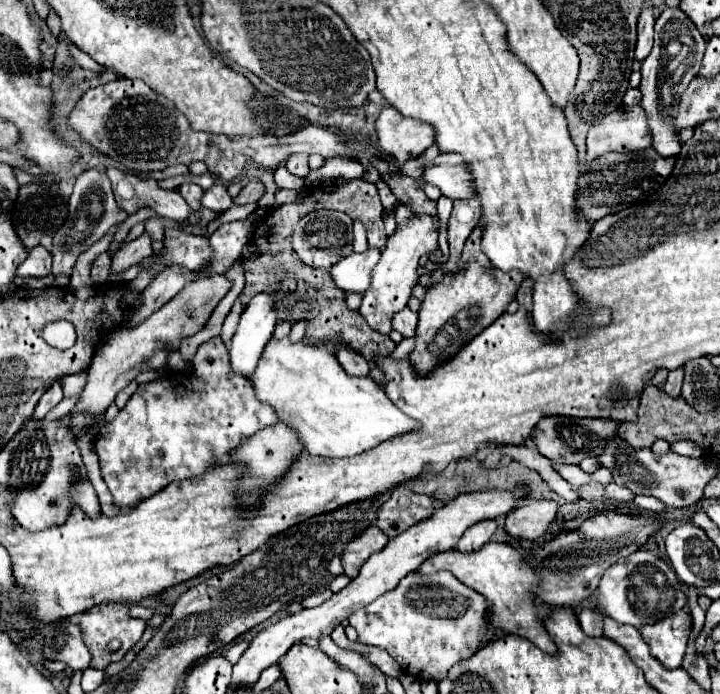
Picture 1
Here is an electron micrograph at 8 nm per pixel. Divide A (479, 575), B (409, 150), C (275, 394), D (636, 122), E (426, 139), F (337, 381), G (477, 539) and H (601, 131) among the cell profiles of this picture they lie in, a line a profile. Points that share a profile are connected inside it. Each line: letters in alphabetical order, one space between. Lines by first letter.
A
B E
C F
D H
G

